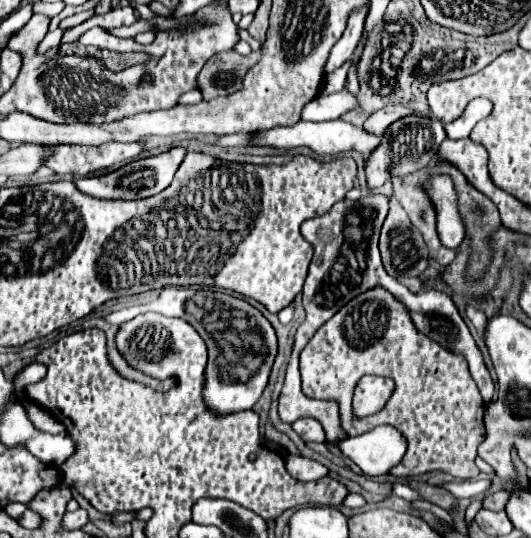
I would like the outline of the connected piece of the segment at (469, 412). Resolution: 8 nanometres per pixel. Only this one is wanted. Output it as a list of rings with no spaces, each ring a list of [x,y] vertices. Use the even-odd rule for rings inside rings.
[[[376,286],[372,290],[358,294],[323,324],[300,355],[300,373],[302,390],[308,398],[334,400],[340,406],[340,426],[346,432],[346,436],[358,436],[378,425],[390,424],[406,438],[408,450],[402,462],[392,470],[394,476],[406,478],[406,476],[420,476],[426,472],[450,472],[452,476],[458,478],[476,478],[480,474],[474,460],[478,456],[476,452],[478,446],[486,438],[482,422],[484,402],[476,382],[468,372],[466,358],[462,354],[448,352],[438,342],[420,334],[410,318],[408,308],[402,302],[398,302],[386,288]],[[366,374],[392,378],[396,382],[396,390],[388,400],[388,405],[380,412],[364,420],[356,420],[352,416],[354,386]]]

